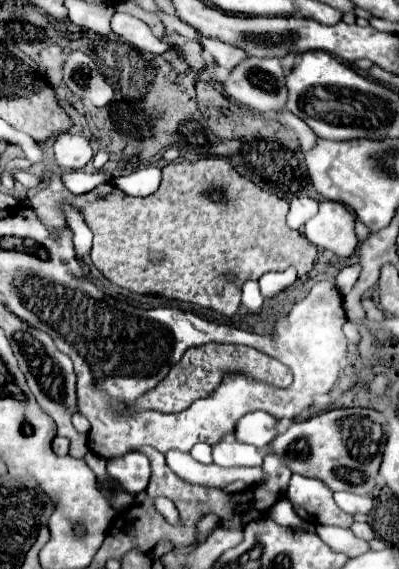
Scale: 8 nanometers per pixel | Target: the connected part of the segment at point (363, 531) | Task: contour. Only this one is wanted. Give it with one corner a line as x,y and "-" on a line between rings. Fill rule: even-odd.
355,522
355,524
351,526
351,530
353,530
355,536
359,536
359,538
363,538
363,540
373,540
373,538
375,538
375,532
373,532
373,528
371,528
369,524

